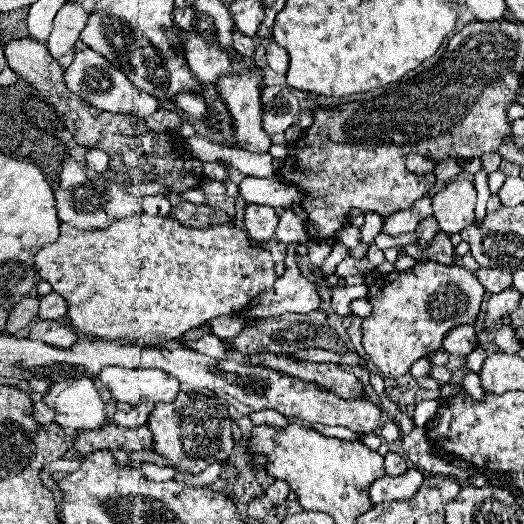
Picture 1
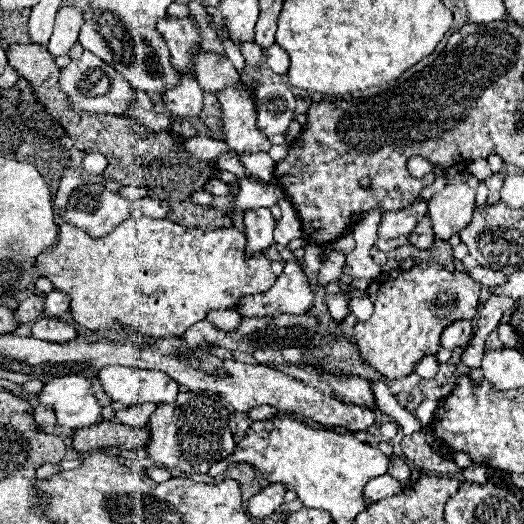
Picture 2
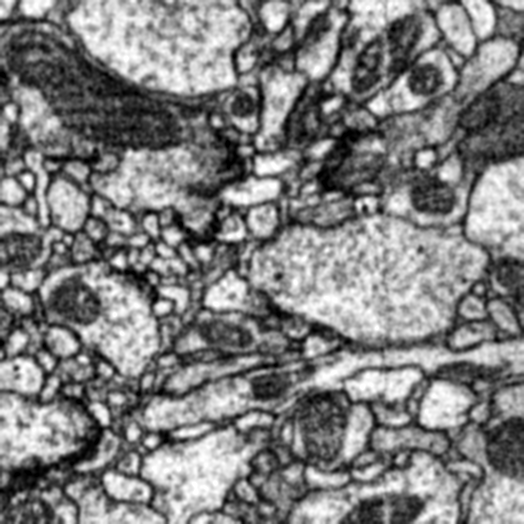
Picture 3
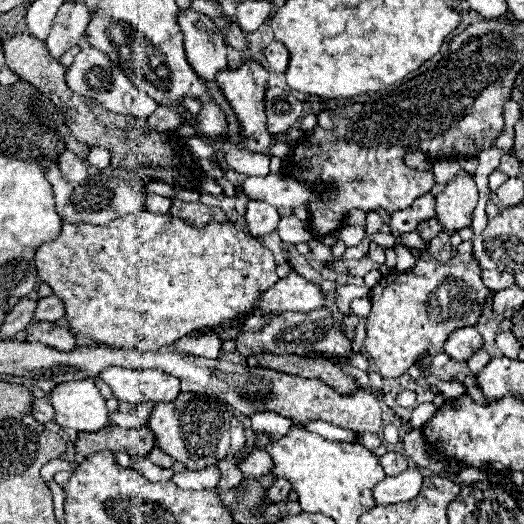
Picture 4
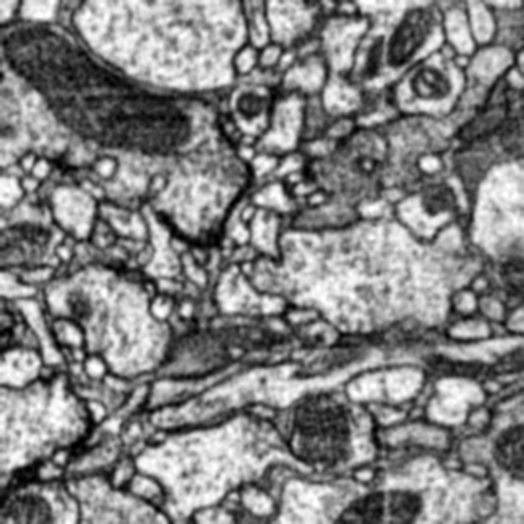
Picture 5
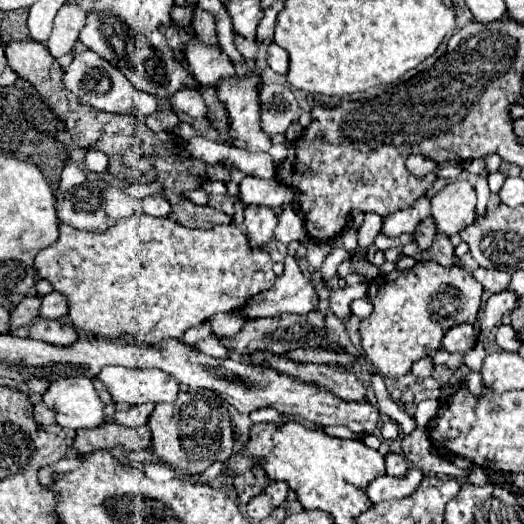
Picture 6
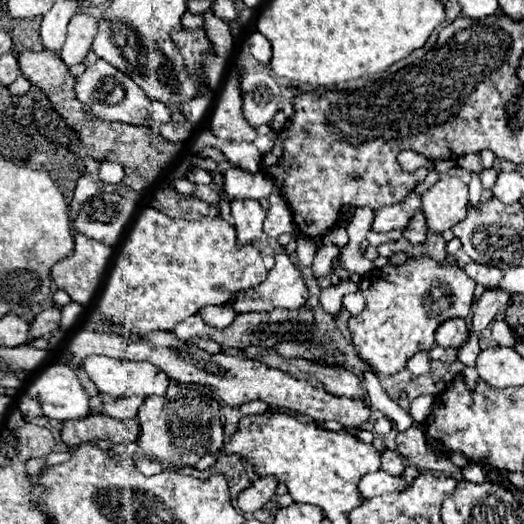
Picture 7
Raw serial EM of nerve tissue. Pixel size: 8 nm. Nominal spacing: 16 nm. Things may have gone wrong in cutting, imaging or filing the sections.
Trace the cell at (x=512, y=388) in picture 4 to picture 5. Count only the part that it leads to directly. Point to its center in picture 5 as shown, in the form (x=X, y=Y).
(x=17, y=368)

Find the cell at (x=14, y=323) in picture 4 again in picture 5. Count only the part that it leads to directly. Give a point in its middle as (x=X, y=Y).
(x=492, y=309)

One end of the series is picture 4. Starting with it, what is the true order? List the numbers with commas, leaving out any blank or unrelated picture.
4, 3, 1, 6, 7, 2, 5

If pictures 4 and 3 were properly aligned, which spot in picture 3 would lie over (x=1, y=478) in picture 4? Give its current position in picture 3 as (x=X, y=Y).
(x=522, y=478)

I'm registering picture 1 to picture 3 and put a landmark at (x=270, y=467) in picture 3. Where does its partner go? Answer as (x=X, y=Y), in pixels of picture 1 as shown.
(x=253, y=467)

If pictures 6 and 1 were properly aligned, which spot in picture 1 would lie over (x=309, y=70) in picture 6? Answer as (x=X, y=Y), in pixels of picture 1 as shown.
(x=309, y=70)

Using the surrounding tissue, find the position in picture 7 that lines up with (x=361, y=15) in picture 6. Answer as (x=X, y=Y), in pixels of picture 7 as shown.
(x=343, y=3)

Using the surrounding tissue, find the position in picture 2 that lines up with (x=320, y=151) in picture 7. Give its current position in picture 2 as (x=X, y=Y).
(x=332, y=159)

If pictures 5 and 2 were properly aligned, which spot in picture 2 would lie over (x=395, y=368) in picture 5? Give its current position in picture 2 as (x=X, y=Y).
(x=128, y=368)

